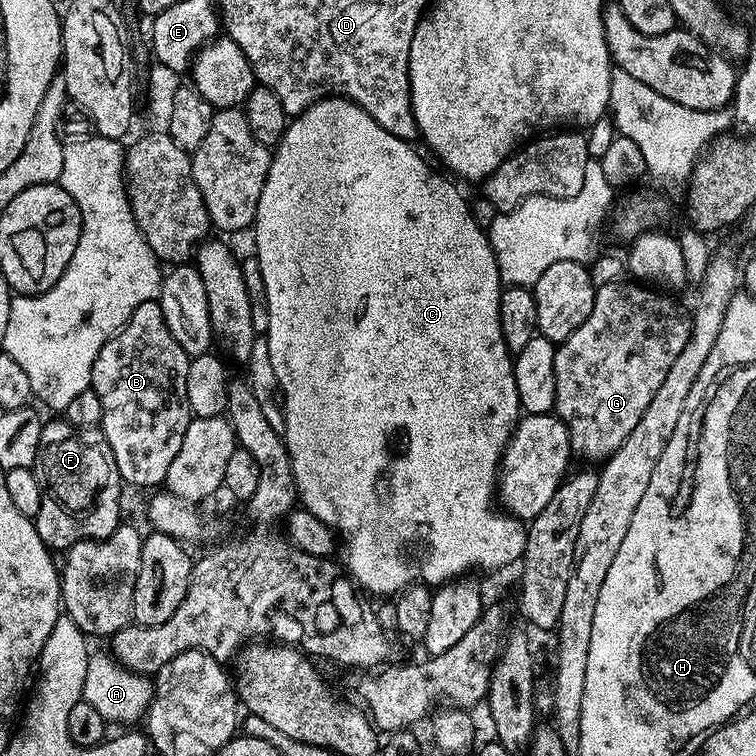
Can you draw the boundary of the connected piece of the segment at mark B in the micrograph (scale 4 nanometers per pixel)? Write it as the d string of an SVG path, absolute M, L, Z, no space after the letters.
M159 299L142 302L142 306L130 314L124 327L102 346L94 362L91 388L102 402L99 431L103 432L110 450L114 450L114 462L125 485L156 490L164 484L170 462L174 462L174 454L178 454L178 446L182 446L182 438L186 438L186 430L194 419L186 396L189 361L186 350L178 346L174 334L170 334L170 326L166 326Z

